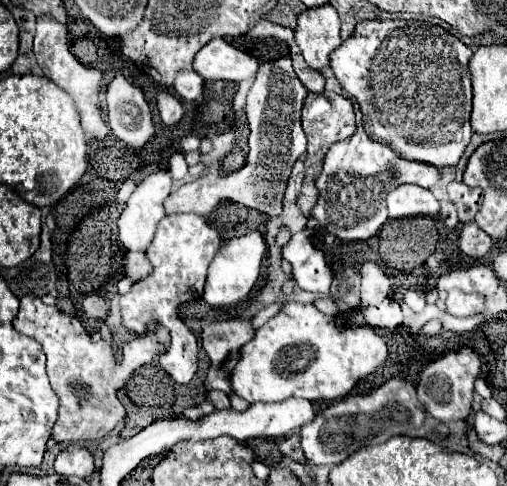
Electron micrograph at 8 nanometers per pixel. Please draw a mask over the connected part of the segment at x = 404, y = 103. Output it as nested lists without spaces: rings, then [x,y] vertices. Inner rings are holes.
[[[368,19],[330,53],[330,69],[340,87],[352,95],[364,113],[364,131],[372,141],[388,145],[398,157],[432,167],[454,167],[472,137],[472,87],[468,59],[472,49],[440,25],[404,19]]]

